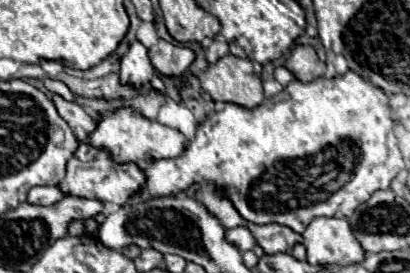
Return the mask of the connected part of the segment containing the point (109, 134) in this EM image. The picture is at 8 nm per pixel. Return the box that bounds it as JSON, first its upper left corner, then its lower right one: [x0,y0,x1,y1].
[88,109,188,167]

